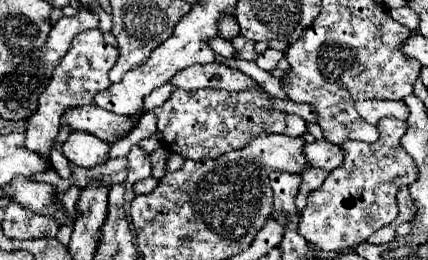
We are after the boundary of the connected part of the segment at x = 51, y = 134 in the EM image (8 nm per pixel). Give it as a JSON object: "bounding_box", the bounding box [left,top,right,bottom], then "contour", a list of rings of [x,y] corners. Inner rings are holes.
{"bounding_box":[23,30,117,160],"contour":[[[85,30],[77,34],[63,60],[55,66],[51,82],[39,94],[39,108],[31,116],[31,122],[25,132],[23,148],[37,152],[43,160],[49,160],[49,152],[59,134],[59,116],[63,114],[63,108],[93,104],[95,94],[111,86],[107,74],[115,62],[117,62],[117,50],[105,42],[101,30]]]}

